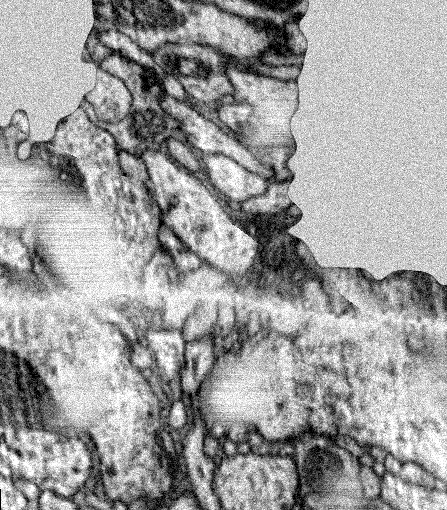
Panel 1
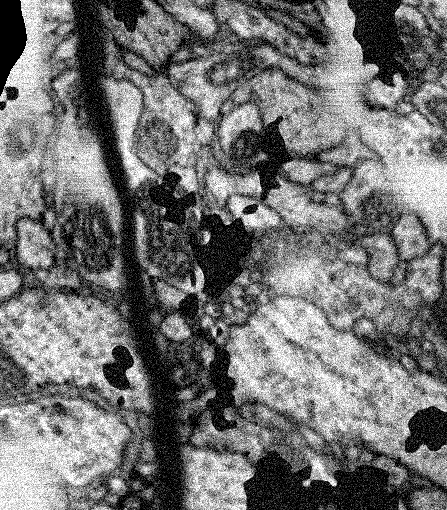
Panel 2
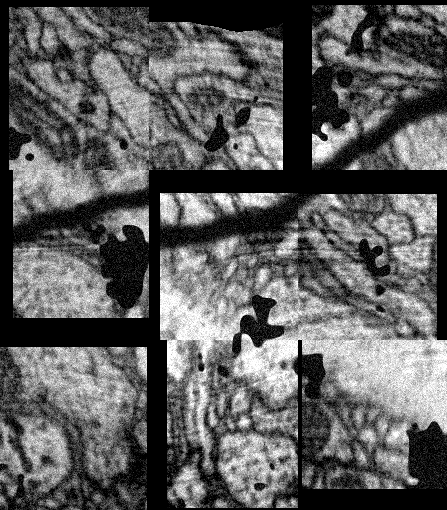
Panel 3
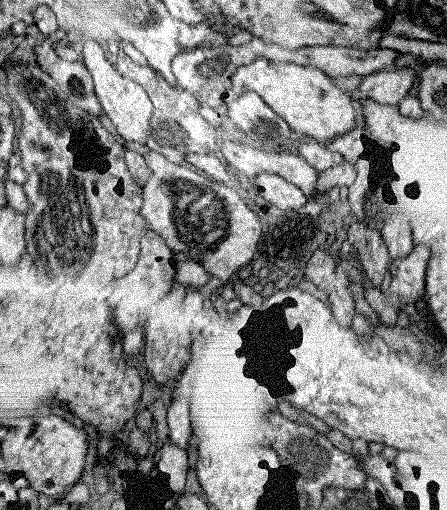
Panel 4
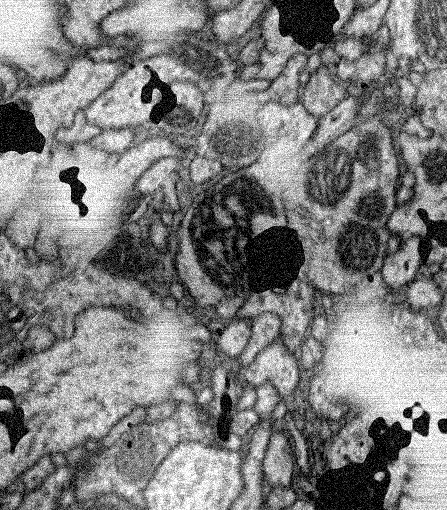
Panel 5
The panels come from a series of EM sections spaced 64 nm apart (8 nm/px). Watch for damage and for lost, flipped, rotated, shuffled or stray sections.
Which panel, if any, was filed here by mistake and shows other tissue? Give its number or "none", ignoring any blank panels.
none

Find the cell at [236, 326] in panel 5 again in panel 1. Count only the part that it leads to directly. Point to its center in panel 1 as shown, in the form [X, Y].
[226, 322]

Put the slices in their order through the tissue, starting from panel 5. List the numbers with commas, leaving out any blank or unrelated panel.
5, 2, 4, 3, 1

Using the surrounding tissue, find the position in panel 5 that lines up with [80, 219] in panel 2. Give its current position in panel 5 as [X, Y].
[366, 229]

